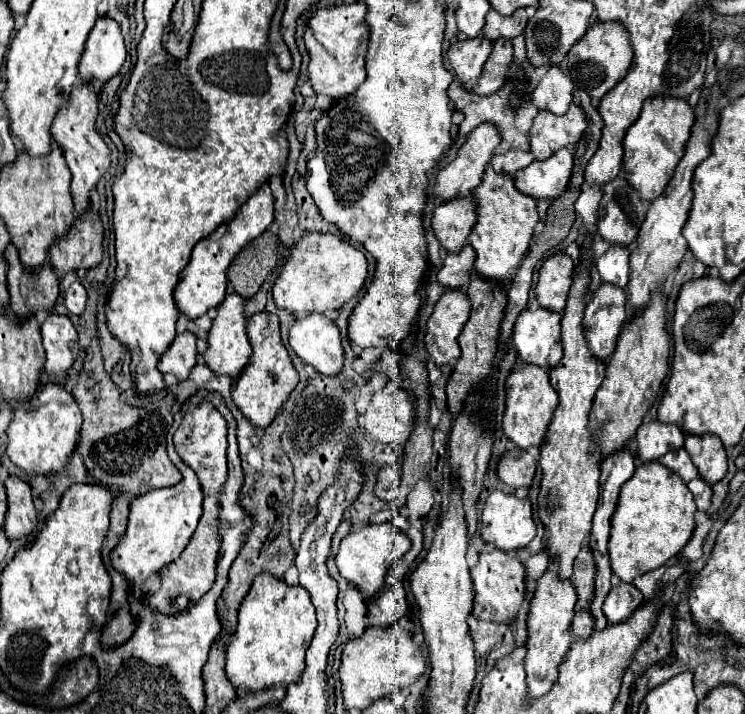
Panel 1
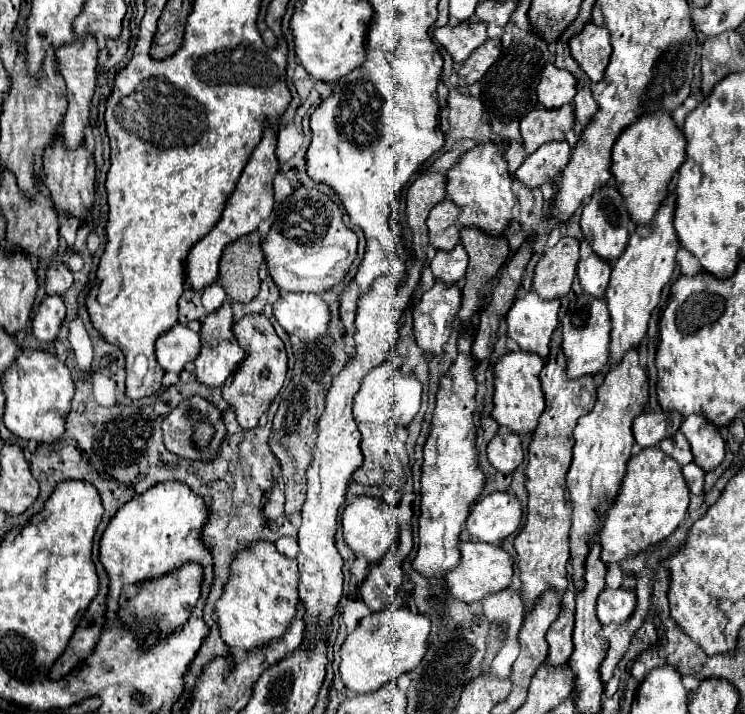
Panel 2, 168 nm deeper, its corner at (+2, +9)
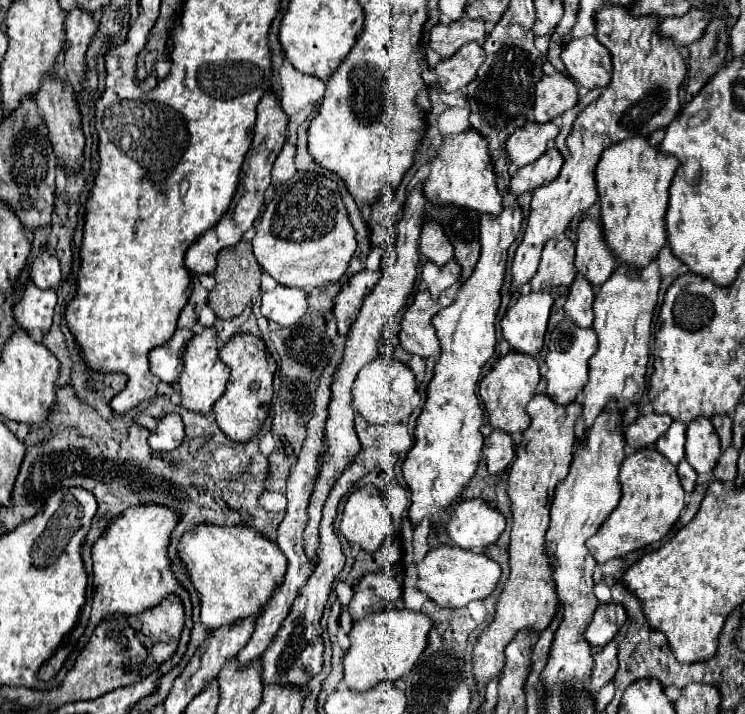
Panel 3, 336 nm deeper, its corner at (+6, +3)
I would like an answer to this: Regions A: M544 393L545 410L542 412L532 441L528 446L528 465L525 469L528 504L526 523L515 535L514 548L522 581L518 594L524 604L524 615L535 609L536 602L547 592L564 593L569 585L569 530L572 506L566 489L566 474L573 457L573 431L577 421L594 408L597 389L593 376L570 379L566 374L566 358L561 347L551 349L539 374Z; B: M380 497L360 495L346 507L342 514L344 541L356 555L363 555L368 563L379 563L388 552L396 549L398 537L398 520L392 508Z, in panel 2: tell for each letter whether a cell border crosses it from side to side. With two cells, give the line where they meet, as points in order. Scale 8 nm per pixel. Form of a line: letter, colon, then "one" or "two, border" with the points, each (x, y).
A: one
B: one

